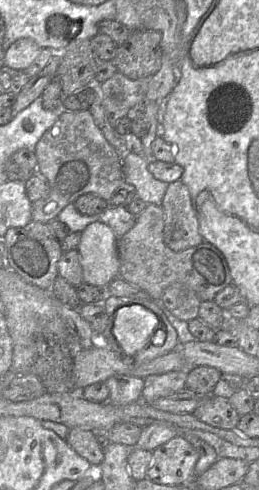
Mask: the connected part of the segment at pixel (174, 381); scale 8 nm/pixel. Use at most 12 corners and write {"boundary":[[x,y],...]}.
{"boundary":[[185,371],[144,378],[140,401],[157,398],[186,388]]}

